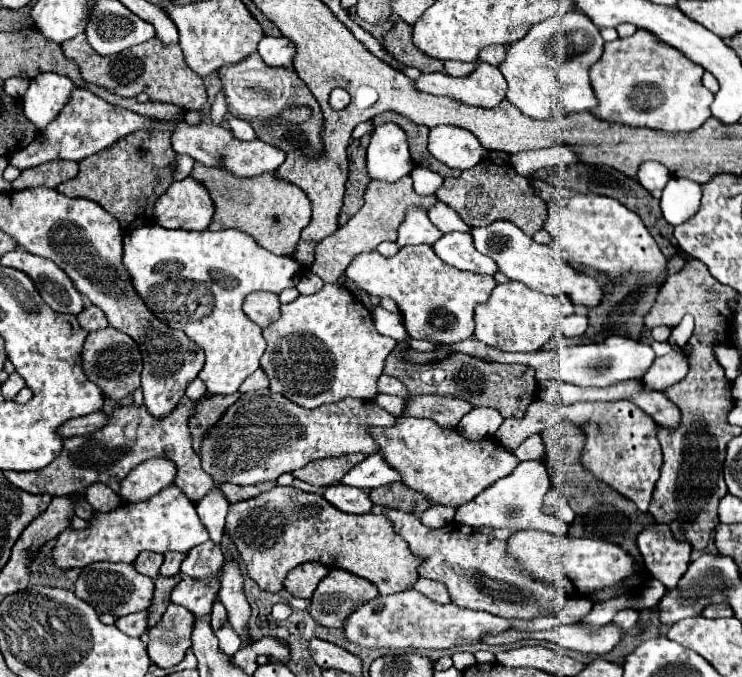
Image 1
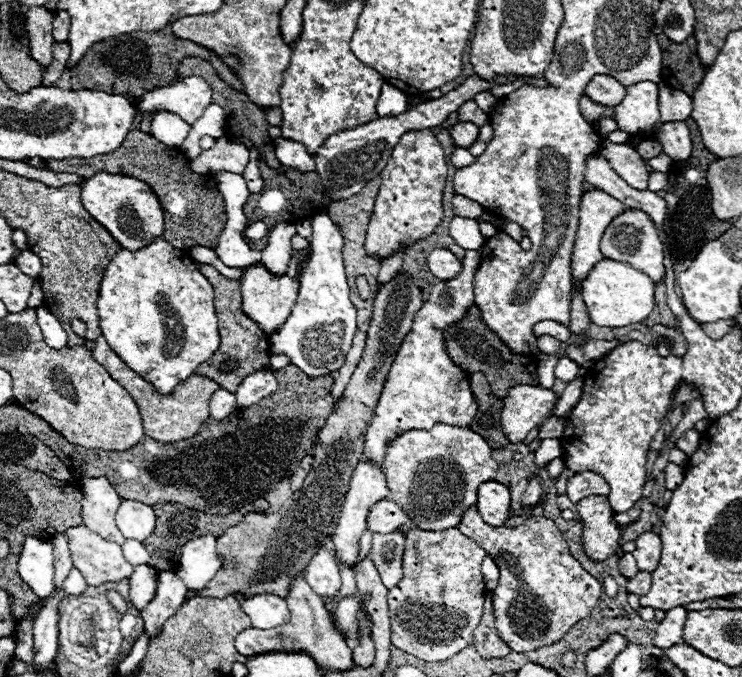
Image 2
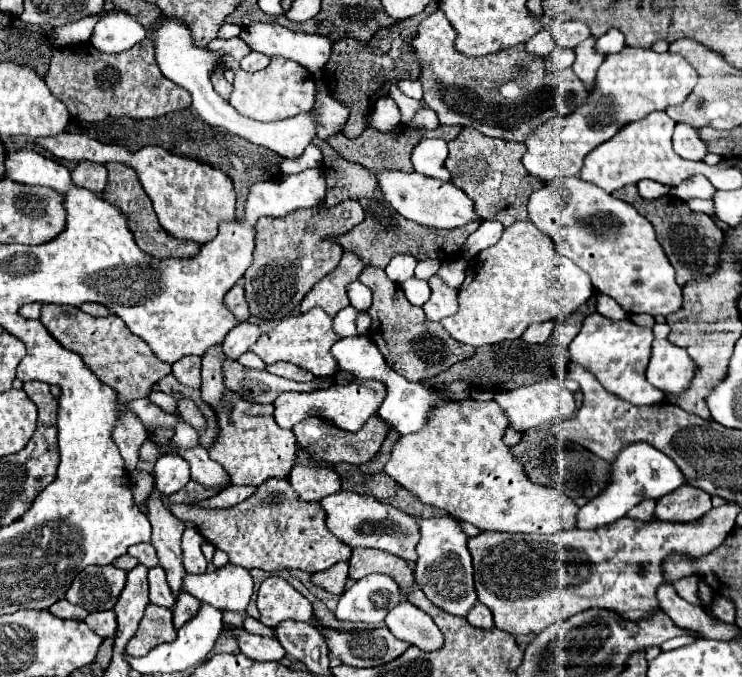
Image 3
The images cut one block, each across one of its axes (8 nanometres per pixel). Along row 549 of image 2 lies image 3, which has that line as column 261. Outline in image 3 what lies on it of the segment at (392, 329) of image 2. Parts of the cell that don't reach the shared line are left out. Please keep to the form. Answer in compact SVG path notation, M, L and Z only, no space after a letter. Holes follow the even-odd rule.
M356 200L340 202L334 208L316 206L306 210L294 210L282 218L256 222L256 248L254 262L244 274L246 302L250 316L262 320L282 320L298 308L302 298L318 284L328 272L332 272L340 258L342 248L330 238L338 232L348 232L364 220L364 210Z

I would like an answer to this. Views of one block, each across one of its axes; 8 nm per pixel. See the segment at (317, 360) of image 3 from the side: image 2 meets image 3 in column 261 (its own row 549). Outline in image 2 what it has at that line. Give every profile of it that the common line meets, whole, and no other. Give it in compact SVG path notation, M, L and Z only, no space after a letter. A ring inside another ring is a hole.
M360 462L352 474L352 480L350 480L350 488L346 492L346 500L344 500L344 508L342 508L342 514L340 514L340 520L338 520L338 526L336 526L336 534L334 534L334 546L336 546L336 554L338 558L348 564L348 566L354 566L354 560L358 556L358 540L362 536L362 532L366 530L366 514L368 514L368 508L386 498L390 492L388 492L388 484L386 484L386 476L384 476L384 470L374 466L372 462Z

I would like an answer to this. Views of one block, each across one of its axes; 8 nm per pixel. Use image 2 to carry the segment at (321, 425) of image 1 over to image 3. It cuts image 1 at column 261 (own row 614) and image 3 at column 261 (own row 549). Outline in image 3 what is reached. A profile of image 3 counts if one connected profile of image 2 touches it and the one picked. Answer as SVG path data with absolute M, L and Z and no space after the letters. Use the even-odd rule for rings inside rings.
M222 344L212 346L202 356L202 398L216 410L220 422L218 440L208 448L210 458L232 474L232 484L258 486L268 478L286 478L296 456L296 438L292 430L282 430L274 422L272 404L250 404L222 384Z

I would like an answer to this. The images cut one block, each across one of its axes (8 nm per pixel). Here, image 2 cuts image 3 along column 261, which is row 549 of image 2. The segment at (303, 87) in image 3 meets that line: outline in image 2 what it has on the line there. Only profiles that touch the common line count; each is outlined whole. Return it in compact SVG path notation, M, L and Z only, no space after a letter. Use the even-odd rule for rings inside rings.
M84 524L68 528L66 536L70 542L72 562L82 572L88 586L130 578L134 566L122 556L120 544L104 540Z

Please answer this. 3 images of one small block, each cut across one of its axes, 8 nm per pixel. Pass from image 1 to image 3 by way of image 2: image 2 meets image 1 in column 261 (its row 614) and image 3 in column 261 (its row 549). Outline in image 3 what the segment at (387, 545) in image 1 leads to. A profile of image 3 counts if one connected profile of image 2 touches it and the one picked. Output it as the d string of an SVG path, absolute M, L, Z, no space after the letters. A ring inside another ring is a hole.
M268 478L256 486L256 492L232 508L198 508L194 504L170 504L170 510L186 522L194 522L198 532L218 550L226 552L230 562L248 570L262 568L268 572L282 568L298 568L304 572L322 572L336 562L350 560L352 548L340 542L326 528L324 510L318 502L296 498L284 478Z

